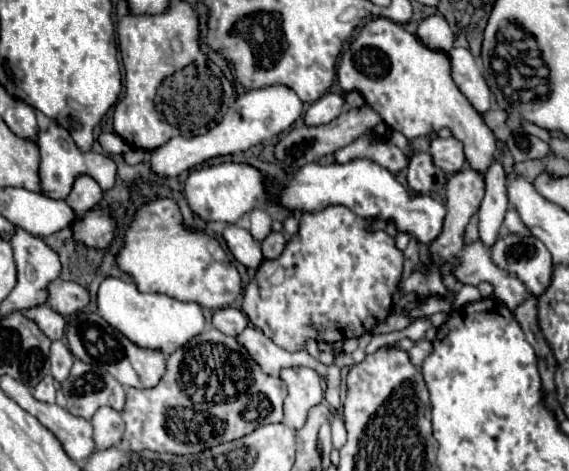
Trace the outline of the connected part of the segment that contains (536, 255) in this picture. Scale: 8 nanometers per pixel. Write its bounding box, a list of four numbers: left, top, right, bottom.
[491,234,553,296]

